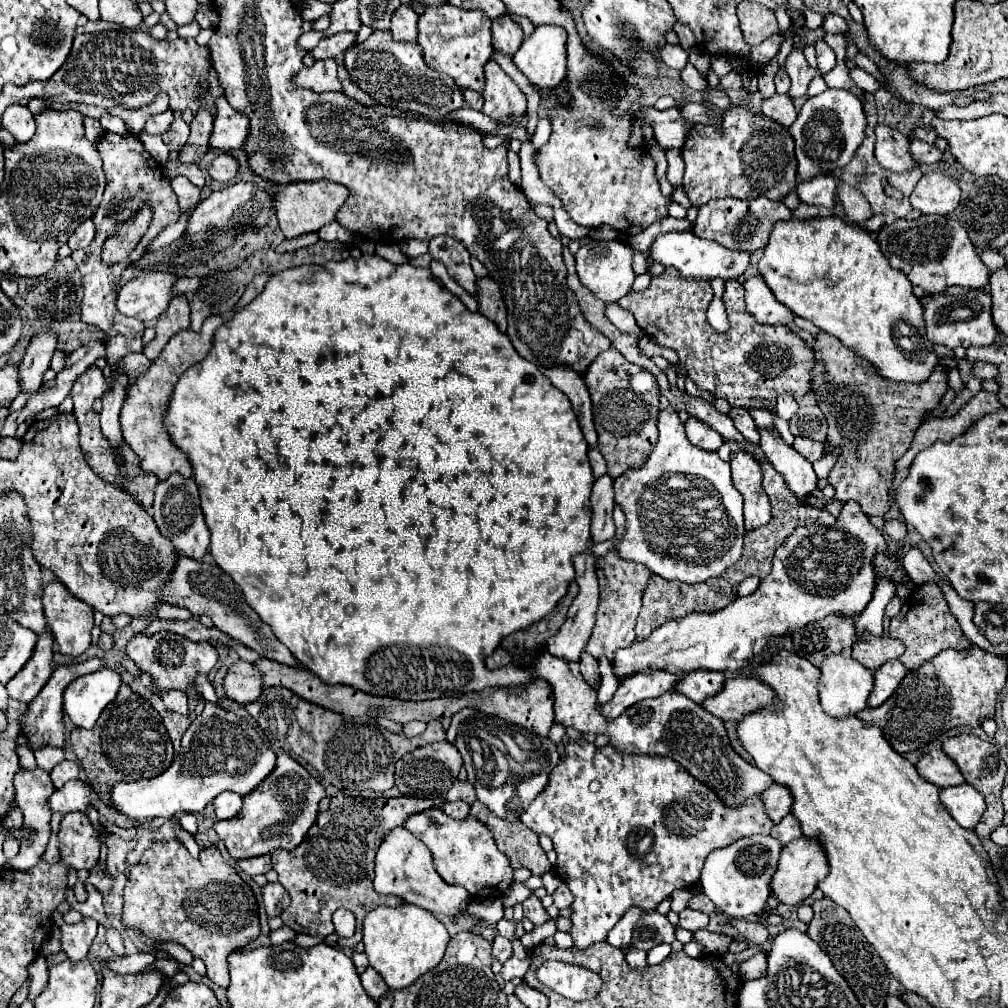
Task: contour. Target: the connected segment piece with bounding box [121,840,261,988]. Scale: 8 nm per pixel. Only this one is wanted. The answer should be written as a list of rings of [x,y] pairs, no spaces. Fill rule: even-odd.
[[[179,840],[171,842],[155,842],[141,856],[139,864],[131,868],[127,886],[123,890],[123,914],[121,922],[127,930],[139,930],[143,936],[155,942],[179,942],[185,946],[195,958],[201,958],[207,966],[207,978],[217,986],[229,986],[229,954],[245,948],[259,936],[259,920],[257,920],[257,902],[249,888],[249,884],[229,866],[221,852],[211,846],[201,850],[199,858],[191,858],[187,848]]]

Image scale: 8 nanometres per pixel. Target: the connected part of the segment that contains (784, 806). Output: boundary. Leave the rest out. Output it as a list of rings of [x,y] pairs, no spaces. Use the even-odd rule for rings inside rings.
[[[773,784],[771,788],[767,788],[761,800],[773,822],[779,822],[783,816],[787,816],[793,806],[793,796],[787,788],[783,788],[783,784]]]

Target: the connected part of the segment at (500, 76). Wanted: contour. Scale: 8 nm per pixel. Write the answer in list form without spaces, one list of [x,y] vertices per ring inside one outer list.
[[[489,60],[485,64],[483,98],[483,112],[497,122],[507,122],[509,116],[515,116],[513,122],[519,124],[527,108],[525,94],[495,60]]]

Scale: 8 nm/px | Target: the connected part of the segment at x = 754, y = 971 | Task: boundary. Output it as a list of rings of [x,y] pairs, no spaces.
[[[755,954],[749,960],[739,964],[739,974],[743,980],[753,980],[763,976],[765,972],[765,954]]]

